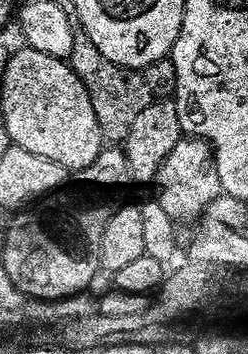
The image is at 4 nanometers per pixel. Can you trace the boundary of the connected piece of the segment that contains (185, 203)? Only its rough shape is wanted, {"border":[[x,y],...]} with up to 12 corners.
{"border":[[184,135],[155,175],[154,200],[198,221],[223,193],[210,143]]}

